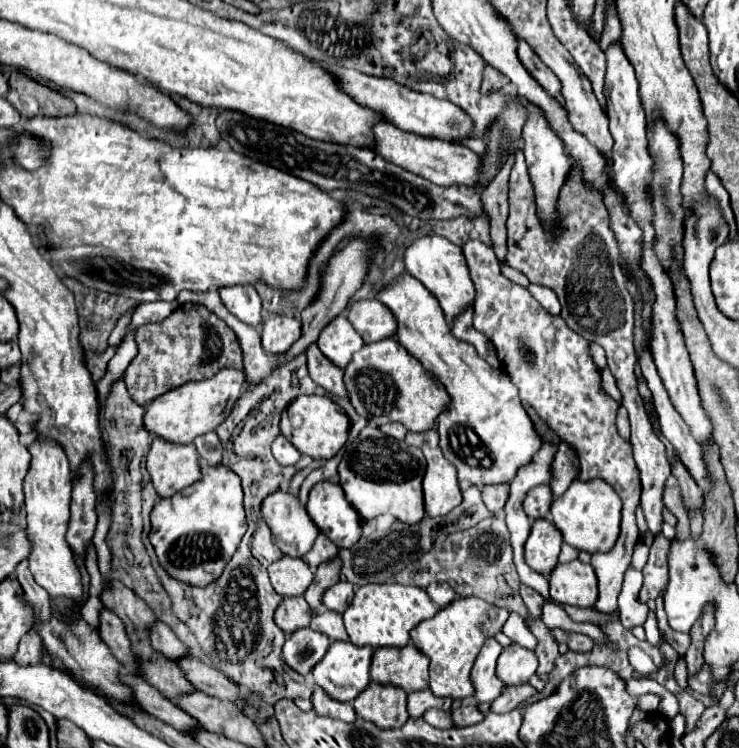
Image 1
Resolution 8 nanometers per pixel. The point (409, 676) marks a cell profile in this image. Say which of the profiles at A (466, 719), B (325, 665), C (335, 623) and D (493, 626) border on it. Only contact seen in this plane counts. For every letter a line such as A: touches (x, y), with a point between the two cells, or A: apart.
A: apart
B: touches (370, 665)
C: apart
D: touches (427, 657)

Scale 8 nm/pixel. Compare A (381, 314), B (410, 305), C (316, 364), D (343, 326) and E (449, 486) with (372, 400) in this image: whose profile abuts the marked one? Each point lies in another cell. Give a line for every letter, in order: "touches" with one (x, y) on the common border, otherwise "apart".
A: touches (379, 340)
B: touches (427, 371)
C: touches (344, 383)
D: touches (354, 354)
E: touches (421, 431)

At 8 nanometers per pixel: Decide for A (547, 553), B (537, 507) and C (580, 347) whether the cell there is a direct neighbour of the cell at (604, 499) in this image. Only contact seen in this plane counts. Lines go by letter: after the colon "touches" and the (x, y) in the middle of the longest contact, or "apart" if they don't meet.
A: touches (557, 529)
B: touches (550, 507)
C: touches (620, 513)

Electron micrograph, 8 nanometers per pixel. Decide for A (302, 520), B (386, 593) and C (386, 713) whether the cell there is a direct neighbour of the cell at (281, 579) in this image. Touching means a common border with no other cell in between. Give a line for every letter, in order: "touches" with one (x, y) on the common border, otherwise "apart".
A: touches (293, 556)
B: apart
C: apart

